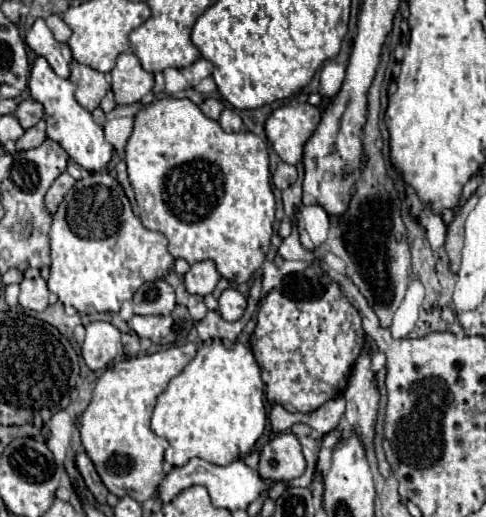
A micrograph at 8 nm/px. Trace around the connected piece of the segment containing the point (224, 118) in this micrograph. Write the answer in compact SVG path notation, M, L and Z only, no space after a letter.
M225 108L225 110L221 112L219 124L221 124L221 128L223 128L225 132L239 132L239 130L243 130L243 122L241 122L239 114L237 114L235 110L231 110L231 108Z

